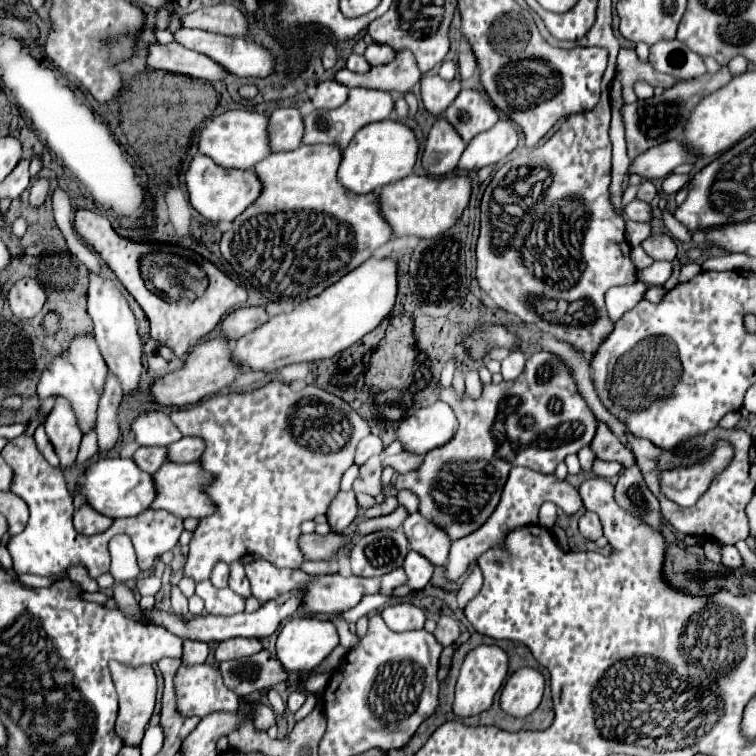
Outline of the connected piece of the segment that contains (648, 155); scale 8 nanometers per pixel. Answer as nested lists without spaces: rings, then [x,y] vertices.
[[[669,140],[637,156],[629,164],[627,174],[639,174],[645,180],[657,180],[671,174],[683,162],[695,162],[695,158],[677,140]]]

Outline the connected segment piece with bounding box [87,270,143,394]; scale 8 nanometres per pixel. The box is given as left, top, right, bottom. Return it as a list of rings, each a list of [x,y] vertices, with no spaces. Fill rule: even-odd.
[[[89,270],[89,288],[87,288],[87,312],[95,326],[95,340],[99,344],[99,350],[109,366],[109,370],[119,378],[123,384],[123,392],[129,394],[139,384],[139,376],[143,372],[141,364],[141,338],[137,334],[135,316],[121,292],[121,286],[105,276],[103,272]]]

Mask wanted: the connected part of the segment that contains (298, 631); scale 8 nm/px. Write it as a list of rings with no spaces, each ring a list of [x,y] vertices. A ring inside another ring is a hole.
[[[297,616],[289,620],[277,636],[277,658],[285,666],[285,670],[291,670],[291,672],[311,670],[319,666],[333,652],[337,644],[339,644],[339,634],[333,622],[323,622],[311,616]]]

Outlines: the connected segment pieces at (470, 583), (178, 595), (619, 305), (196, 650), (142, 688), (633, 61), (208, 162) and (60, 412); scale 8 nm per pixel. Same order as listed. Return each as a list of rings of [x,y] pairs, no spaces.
[[[475,566],[473,572],[471,572],[471,574],[467,576],[467,580],[463,582],[461,590],[457,592],[457,604],[459,604],[459,610],[465,610],[465,604],[477,596],[477,592],[481,590],[481,584],[483,584],[483,576],[481,576],[479,566]]]
[[[171,586],[171,606],[173,606],[173,612],[177,616],[181,616],[181,618],[187,618],[189,616],[187,598],[183,596],[183,592],[177,586]]]
[[[641,282],[609,288],[605,298],[607,298],[607,310],[609,310],[611,320],[617,322],[627,310],[635,308],[645,298],[645,292],[647,292],[647,286]]]
[[[183,640],[183,652],[182,660],[185,664],[191,664],[191,662],[205,662],[207,658],[207,652],[209,646],[205,642]]]
[[[109,662],[109,670],[113,676],[113,684],[117,688],[117,696],[119,696],[119,718],[115,724],[115,732],[117,736],[123,740],[125,746],[141,746],[145,728],[149,724],[149,718],[153,714],[155,708],[155,694],[157,694],[157,678],[151,666],[125,666],[121,662]]]
[[[625,48],[619,52],[617,78],[623,84],[623,101],[625,104],[636,102],[634,101],[634,93],[632,93],[635,82],[647,82],[651,86],[661,86],[661,88],[669,88],[677,82],[673,76],[659,74],[651,68],[651,64],[641,62],[633,48]]]
[[[195,154],[185,170],[185,186],[189,192],[191,206],[211,222],[233,222],[261,192],[261,182],[253,170],[227,170],[213,164],[211,158]]]
[[[63,396],[55,398],[55,406],[45,420],[45,430],[61,460],[61,468],[71,466],[77,458],[83,432],[79,428],[71,402],[63,400]]]

